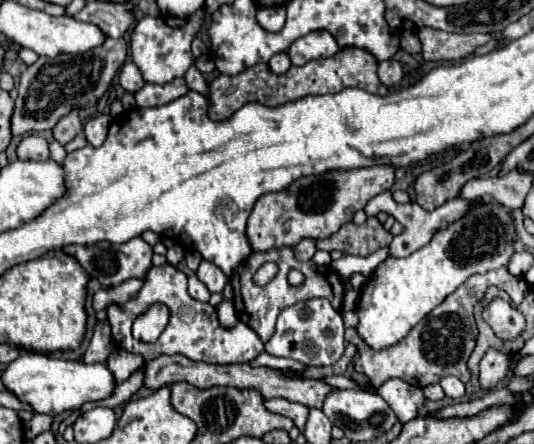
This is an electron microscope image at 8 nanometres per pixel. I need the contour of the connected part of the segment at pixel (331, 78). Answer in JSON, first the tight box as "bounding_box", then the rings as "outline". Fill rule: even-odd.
{"bounding_box":[208,48,388,120],"outline":[[[342,48],[334,56],[310,60],[304,66],[292,66],[284,74],[274,74],[268,68],[268,64],[254,64],[236,76],[218,76],[210,82],[208,116],[212,120],[224,120],[230,118],[238,108],[242,108],[242,104],[248,102],[274,106],[274,104],[284,104],[286,100],[298,100],[298,96],[308,96],[318,92],[340,92],[342,88],[350,88],[350,86],[384,96],[388,88],[382,86],[382,82],[378,80],[376,68],[378,68],[378,60],[374,60],[374,56],[370,56],[370,52],[366,52],[364,48]]]}

